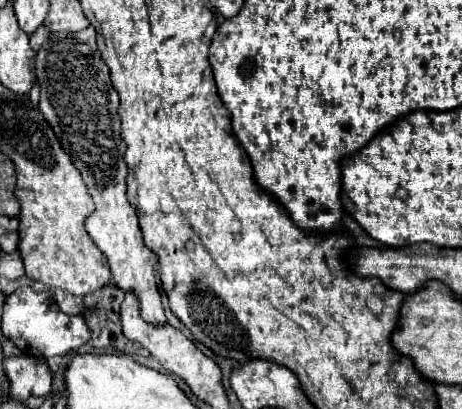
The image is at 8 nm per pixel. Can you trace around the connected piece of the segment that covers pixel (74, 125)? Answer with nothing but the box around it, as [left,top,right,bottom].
[36,27,164,323]

